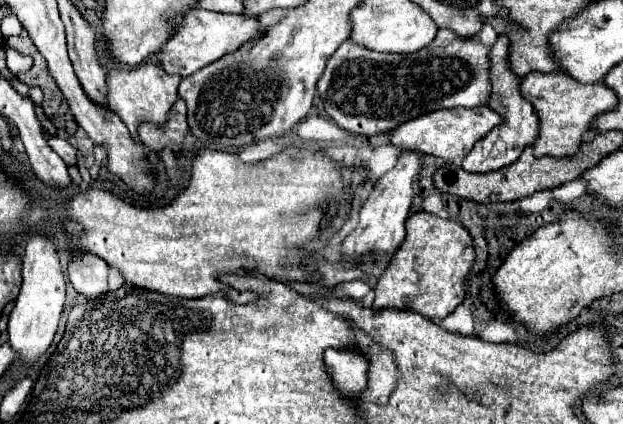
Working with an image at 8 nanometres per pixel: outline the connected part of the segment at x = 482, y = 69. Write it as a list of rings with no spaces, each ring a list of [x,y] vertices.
[[[484,24],[484,28],[474,38],[456,36],[452,30],[440,30],[426,48],[412,52],[412,54],[386,54],[386,52],[372,52],[370,48],[360,48],[346,40],[340,48],[328,58],[326,68],[318,80],[318,94],[324,102],[328,116],[344,130],[360,134],[360,136],[374,136],[380,132],[392,132],[400,124],[414,120],[416,116],[440,110],[440,108],[478,108],[488,104],[488,96],[492,94],[490,76],[488,76],[488,52],[492,44],[498,40],[498,32]]]

